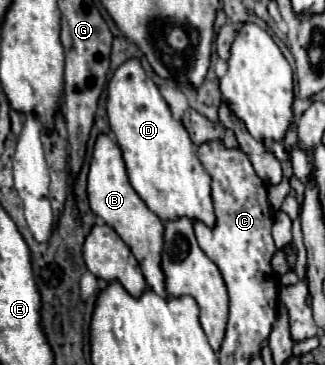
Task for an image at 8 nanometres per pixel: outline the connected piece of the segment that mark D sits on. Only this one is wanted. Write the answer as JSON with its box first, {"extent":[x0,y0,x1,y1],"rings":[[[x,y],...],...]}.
{"extent":[108,58,214,226],"rings":[[[138,58],[126,60],[108,82],[108,122],[122,150],[130,184],[146,206],[160,218],[190,216],[214,226],[214,210],[210,198],[210,176],[196,156],[186,128],[176,120],[162,98],[158,86],[146,76]]]}

